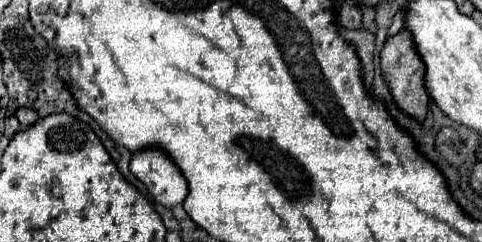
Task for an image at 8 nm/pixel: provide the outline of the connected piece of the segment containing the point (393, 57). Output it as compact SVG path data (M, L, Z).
M400 31L398 35L394 35L392 39L388 39L380 51L380 67L382 67L382 75L388 81L388 89L392 91L392 99L394 103L408 113L410 117L414 117L416 121L424 121L426 113L428 113L428 93L424 89L424 63L422 59L418 59L418 53L414 49L412 37L408 37L406 31Z

